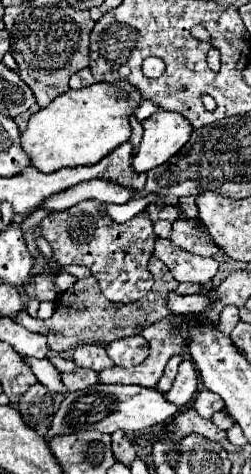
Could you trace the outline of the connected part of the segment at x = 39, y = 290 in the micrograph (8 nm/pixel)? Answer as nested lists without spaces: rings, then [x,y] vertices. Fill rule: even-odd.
[[[31,278],[25,285],[25,293],[39,301],[57,301],[61,290],[55,287],[52,278]]]

